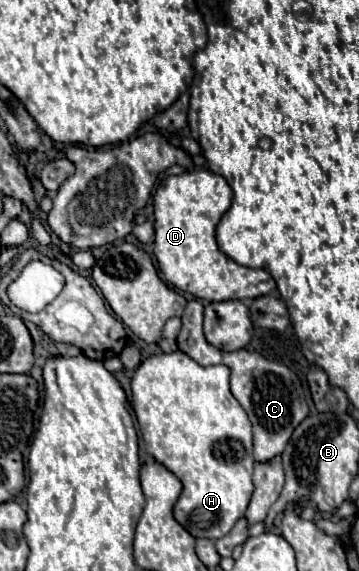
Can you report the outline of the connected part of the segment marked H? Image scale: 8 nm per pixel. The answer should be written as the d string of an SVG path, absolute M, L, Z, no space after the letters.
M176 350L172 354L156 354L146 358L138 370L132 374L130 382L132 408L142 432L146 452L182 482L182 494L174 504L174 518L182 524L194 538L218 540L226 536L238 518L244 516L246 504L250 502L252 484L252 426L230 392L230 370L226 366L206 366L202 368L190 356Z

